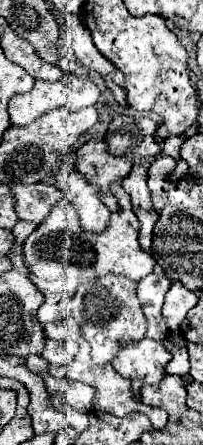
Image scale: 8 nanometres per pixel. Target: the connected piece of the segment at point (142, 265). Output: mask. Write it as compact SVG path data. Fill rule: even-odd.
M114 184L114 194L122 206L122 212L112 214L110 226L102 234L86 234L78 226L74 206L70 206L70 202L62 198L50 210L46 222L42 222L42 226L38 226L26 238L24 242L26 266L30 268L32 282L40 286L44 294L44 304L38 308L38 320L42 326L64 318L66 300L70 300L76 294L76 288L86 280L116 274L140 282L144 276L154 272L156 260L152 258L150 252L144 252L138 242L140 222L132 210L130 196L124 192L120 184Z

